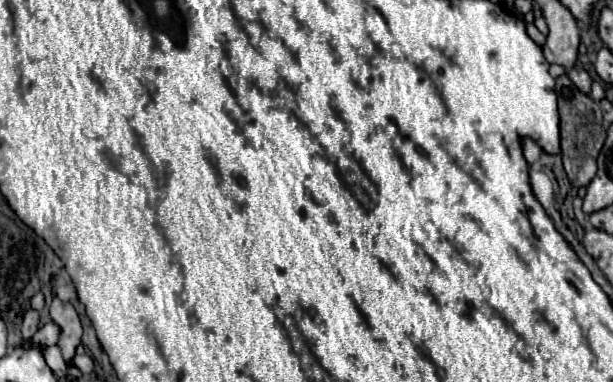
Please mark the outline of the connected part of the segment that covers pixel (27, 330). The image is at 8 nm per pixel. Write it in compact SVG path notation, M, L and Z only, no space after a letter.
M28 310L24 314L24 322L22 322L22 336L24 338L32 338L32 334L38 330L38 312L36 310Z

